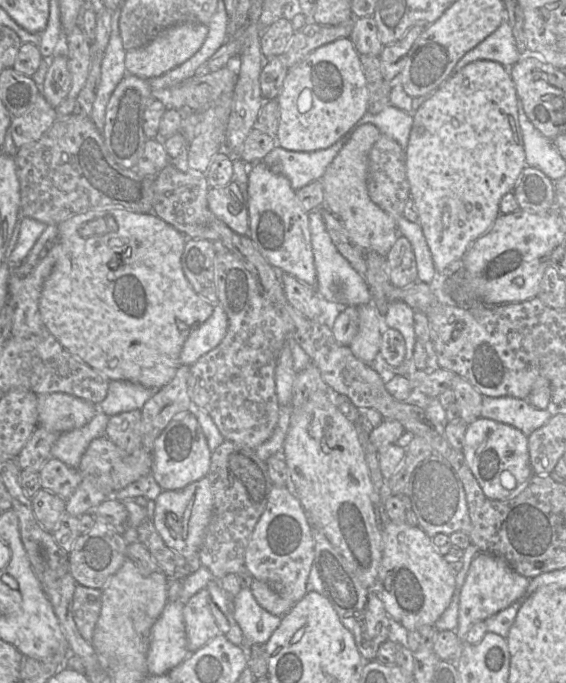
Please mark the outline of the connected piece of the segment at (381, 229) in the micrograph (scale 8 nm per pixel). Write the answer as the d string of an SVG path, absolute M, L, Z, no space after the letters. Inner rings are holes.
M371 124L359 126L326 169L321 182L324 204L345 227L349 239L365 252L375 251L386 257L399 235L397 222L369 197L367 173L369 153L381 132Z

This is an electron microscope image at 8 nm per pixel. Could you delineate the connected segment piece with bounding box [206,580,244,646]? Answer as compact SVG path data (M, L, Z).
M220 580L209 581L206 588L210 610L220 633L232 644L241 646L244 642L244 636L234 619L234 598L229 597L224 591Z

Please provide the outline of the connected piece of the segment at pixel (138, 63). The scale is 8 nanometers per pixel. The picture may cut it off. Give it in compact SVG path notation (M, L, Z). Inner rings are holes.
M186 22L168 27L144 47L126 52L127 74L145 80L159 77L192 57L203 45L207 34L208 25L206 24Z

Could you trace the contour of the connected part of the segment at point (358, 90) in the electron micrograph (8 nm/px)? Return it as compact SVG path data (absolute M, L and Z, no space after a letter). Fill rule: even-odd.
M349 37L322 45L288 69L276 97L279 123L276 146L289 151L326 149L367 112L368 89L360 54Z

